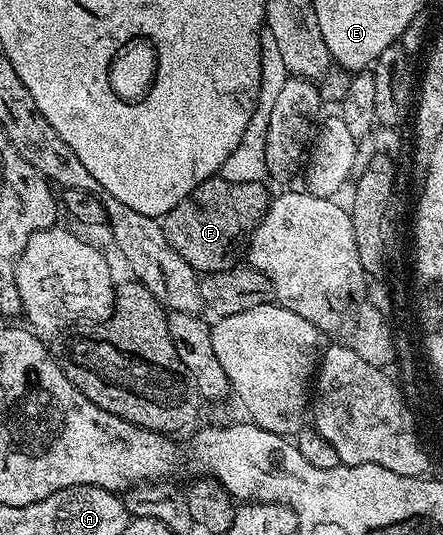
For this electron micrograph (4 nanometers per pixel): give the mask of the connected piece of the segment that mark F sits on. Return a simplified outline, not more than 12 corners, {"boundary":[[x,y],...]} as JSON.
{"boundary":[[204,180],[163,217],[198,274],[238,267],[264,183]]}

